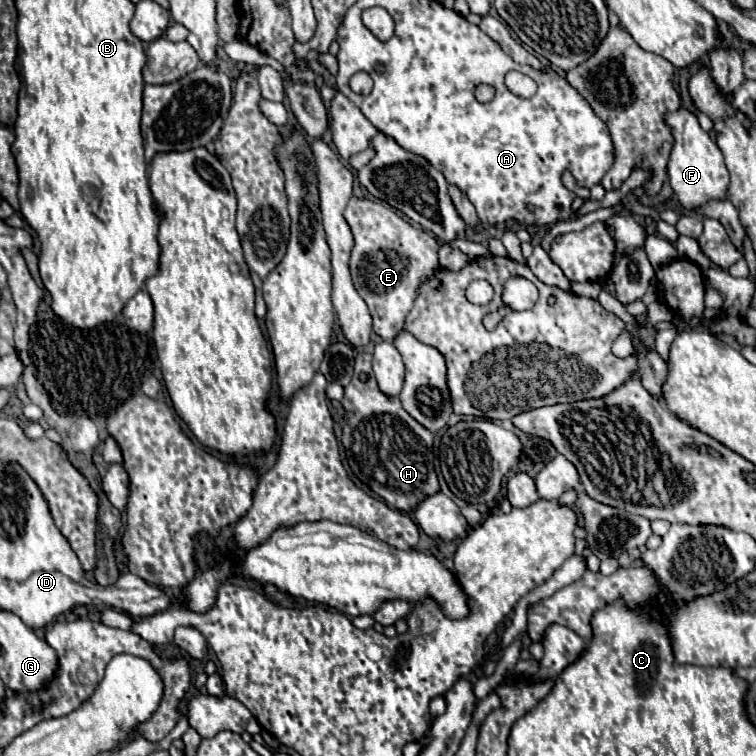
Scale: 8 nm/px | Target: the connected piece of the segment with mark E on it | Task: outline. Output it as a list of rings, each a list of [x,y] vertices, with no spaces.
[[[353,196],[343,216],[355,240],[349,260],[353,284],[369,306],[373,330],[391,342],[403,330],[405,316],[417,296],[417,286],[439,268],[439,242],[425,230],[413,228],[383,202]]]

